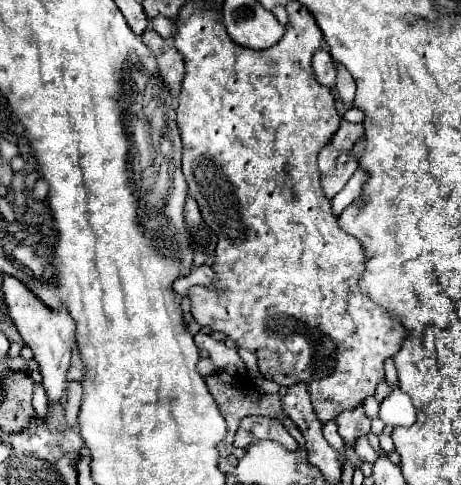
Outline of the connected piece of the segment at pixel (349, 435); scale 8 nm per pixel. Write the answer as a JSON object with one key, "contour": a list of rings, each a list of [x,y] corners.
{"contour":[[[363,406],[345,410],[343,414],[337,416],[335,422],[339,426],[339,434],[343,436],[345,444],[349,444],[349,446],[355,446],[355,440],[361,436],[367,436],[369,428],[371,428],[371,420],[365,416]]]}

